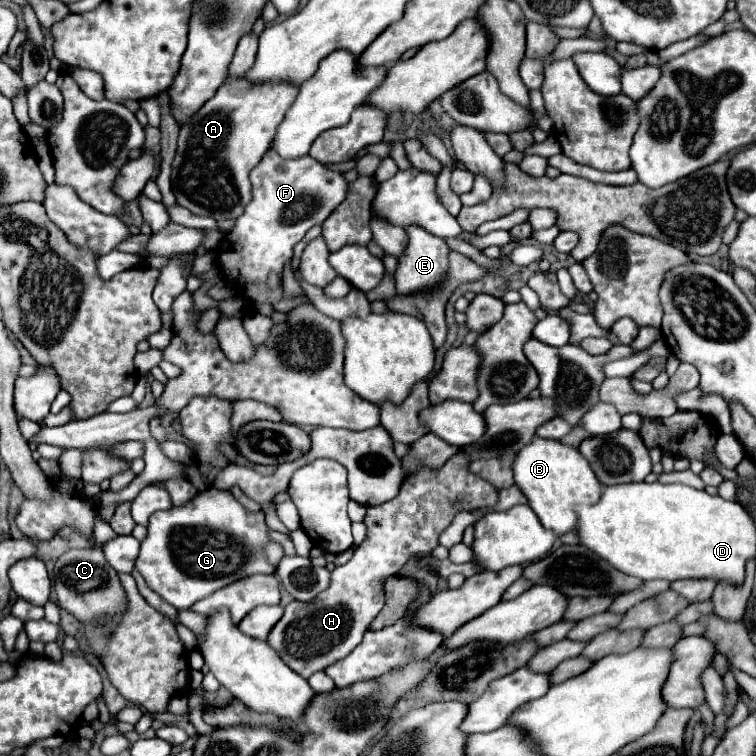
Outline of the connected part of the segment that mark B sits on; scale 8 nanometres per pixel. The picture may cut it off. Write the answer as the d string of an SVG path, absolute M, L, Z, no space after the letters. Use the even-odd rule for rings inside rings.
M534 436L532 442L518 452L514 478L542 526L552 530L556 536L576 528L576 504L596 504L596 500L600 500L600 492L604 492L604 486L596 480L592 468L588 468L588 460L584 460L576 448L540 436Z

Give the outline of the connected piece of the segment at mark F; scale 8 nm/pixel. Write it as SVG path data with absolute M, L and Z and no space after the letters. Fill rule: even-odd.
M266 152L260 164L250 172L250 182L252 182L252 200L246 206L244 214L236 218L236 226L232 228L230 234L226 234L222 242L224 252L234 252L238 256L236 260L236 272L232 272L232 254L220 254L218 264L222 272L226 274L228 280L248 280L248 282L238 282L244 286L244 294L248 296L250 302L276 302L282 298L282 288L268 290L266 288L266 276L270 272L282 272L284 264L292 260L292 248L304 238L304 234L312 228L322 224L334 208L346 198L348 194L348 182L344 180L340 170L330 170L324 164L316 162L310 156L300 156L300 158L288 158L284 160L276 152Z

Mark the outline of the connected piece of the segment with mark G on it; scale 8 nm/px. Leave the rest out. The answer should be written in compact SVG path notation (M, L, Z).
M208 488L204 492L198 492L192 500L188 500L182 506L172 506L170 510L162 510L150 516L148 524L148 536L140 546L140 554L136 560L136 568L146 578L148 586L158 592L168 604L174 608L190 608L194 602L210 596L212 592L254 576L254 574L274 574L274 566L268 562L264 554L264 546L270 540L270 528L264 522L262 512L250 512L246 510L230 490L218 490Z

